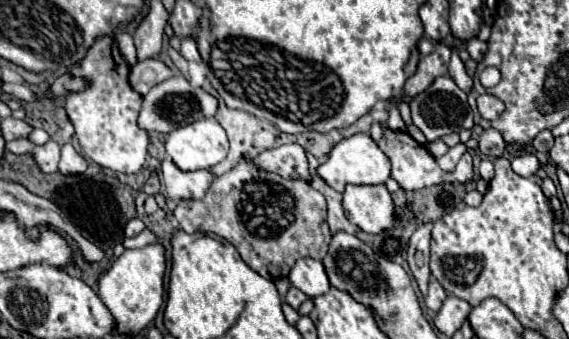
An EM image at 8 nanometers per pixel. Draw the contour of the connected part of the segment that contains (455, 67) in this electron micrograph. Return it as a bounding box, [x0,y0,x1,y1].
[448,43,473,93]

